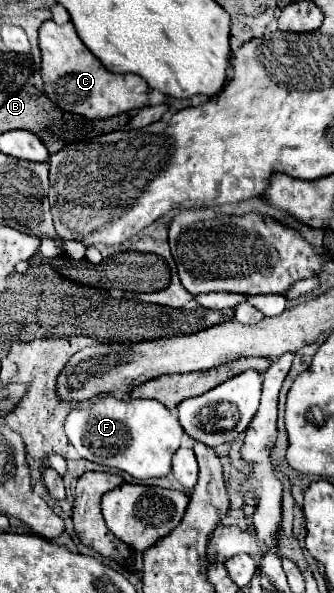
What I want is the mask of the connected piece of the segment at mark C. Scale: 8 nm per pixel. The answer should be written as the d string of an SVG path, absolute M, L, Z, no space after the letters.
M45 21L39 29L39 47L41 79L45 85L45 93L61 109L79 113L87 119L105 119L111 115L127 113L133 107L141 109L147 105L147 83L131 73L121 75L107 71L77 37L71 23L57 25L55 21Z

